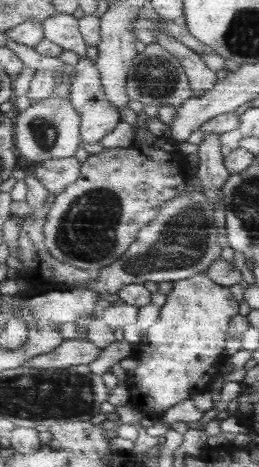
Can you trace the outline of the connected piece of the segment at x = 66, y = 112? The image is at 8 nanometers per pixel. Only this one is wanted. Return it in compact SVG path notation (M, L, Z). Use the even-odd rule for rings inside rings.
M50 96L42 102L33 103L16 118L16 144L23 163L46 162L54 158L76 156L82 146L82 114L72 97Z

